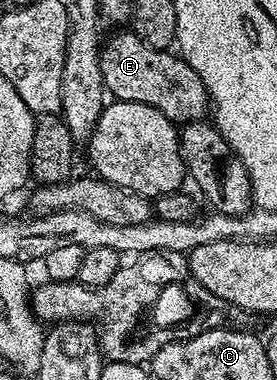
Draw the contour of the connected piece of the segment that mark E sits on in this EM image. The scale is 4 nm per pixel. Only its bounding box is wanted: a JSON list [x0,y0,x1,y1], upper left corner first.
[100,31,210,123]

